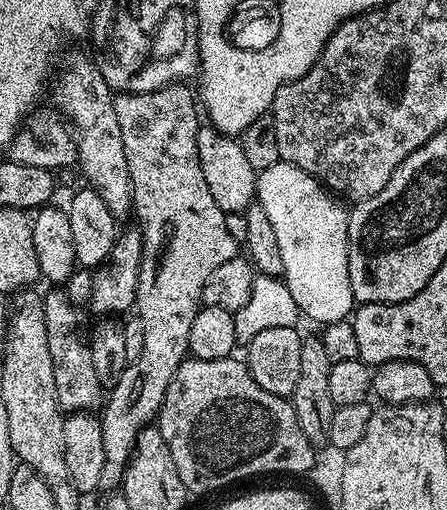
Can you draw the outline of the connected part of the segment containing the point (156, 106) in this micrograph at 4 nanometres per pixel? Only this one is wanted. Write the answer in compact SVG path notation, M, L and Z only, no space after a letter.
M184 82L167 84L165 88L159 88L153 92L121 92L114 99L114 114L118 118L118 126L122 129L122 150L126 150L126 162L128 163L130 178L132 179L132 206L134 216L135 219L138 218L144 223L144 228L142 227L144 245L142 246L142 262L140 263L140 273L138 274L135 311L142 318L142 326L146 335L144 336L142 345L142 354L138 354L138 358L128 364L123 374L111 386L108 392L110 394L108 396L107 393L106 399L102 404L100 425L102 426L102 443L106 449L106 466L102 466L102 482L100 483L100 488L104 490L107 488L112 488L108 490L116 490L121 487L124 472L128 468L128 460L136 448L138 434L157 419L162 402L166 398L166 386L170 386L170 378L174 378L174 370L178 370L180 363L189 355L190 326L193 324L194 318L202 306L206 278L210 278L210 274L214 274L214 270L218 270L218 266L222 266L222 262L230 262L230 258L238 255L238 242L231 236L230 230L226 230L226 213L220 209L218 202L214 202L214 198L206 186L206 178L202 178L202 166L198 162L198 138L196 137L198 130L202 126L202 116L198 111L197 97L194 95L193 89L191 92L188 87L189 85Z

